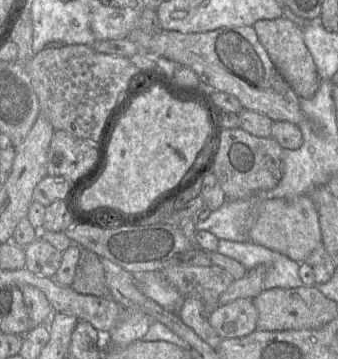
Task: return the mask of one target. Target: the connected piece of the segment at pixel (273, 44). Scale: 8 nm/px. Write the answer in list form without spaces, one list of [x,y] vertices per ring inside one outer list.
[[[284,16],[259,20],[253,25],[257,37],[281,76],[300,99],[311,99],[320,85],[316,65],[303,39],[303,29]]]

